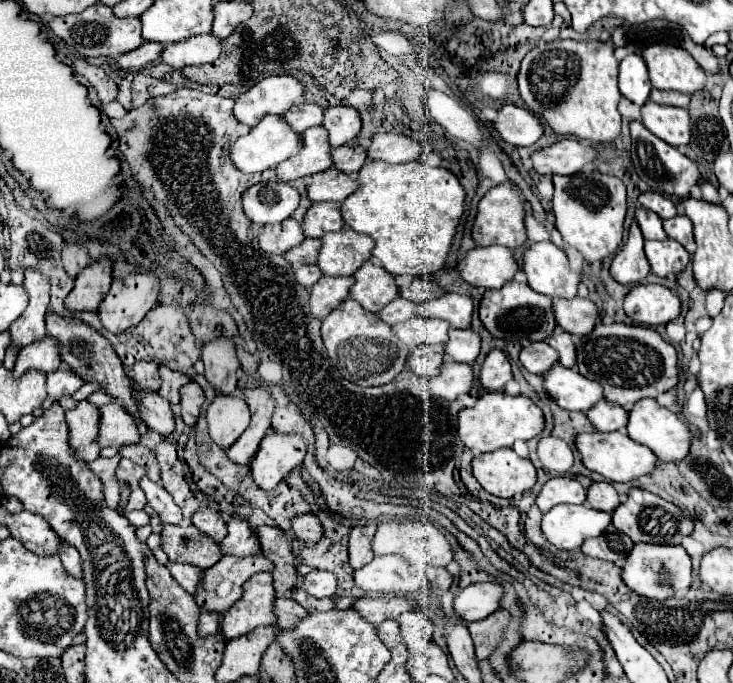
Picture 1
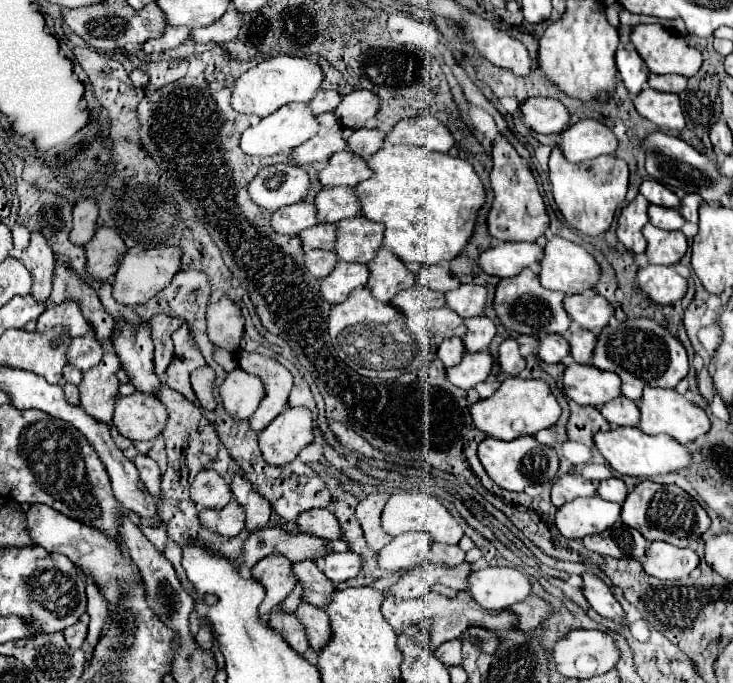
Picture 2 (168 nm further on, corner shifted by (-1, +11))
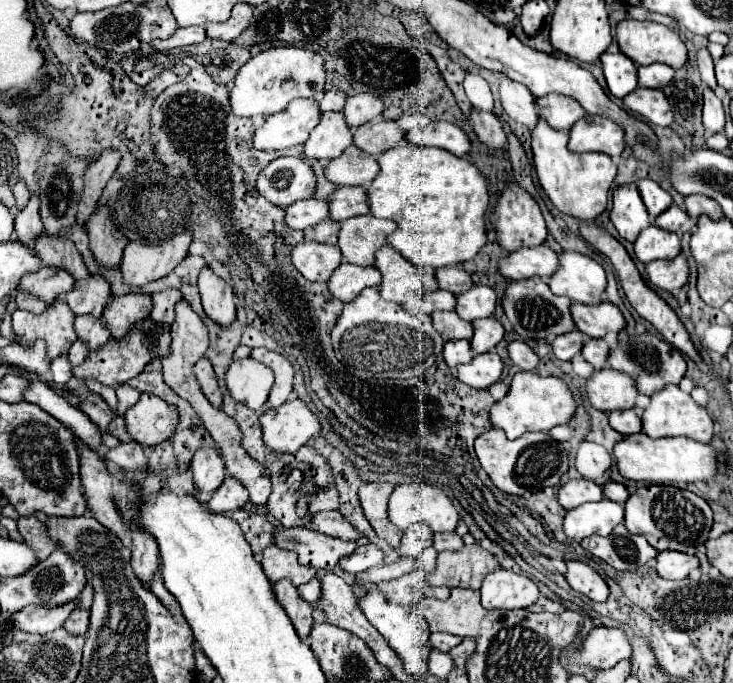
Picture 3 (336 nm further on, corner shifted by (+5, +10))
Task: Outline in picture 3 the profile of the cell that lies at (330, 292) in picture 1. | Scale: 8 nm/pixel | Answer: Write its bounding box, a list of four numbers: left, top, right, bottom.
[327,263,381,303]

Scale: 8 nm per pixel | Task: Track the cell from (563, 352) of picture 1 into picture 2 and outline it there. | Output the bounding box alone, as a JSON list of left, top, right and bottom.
[569,330,597,364]

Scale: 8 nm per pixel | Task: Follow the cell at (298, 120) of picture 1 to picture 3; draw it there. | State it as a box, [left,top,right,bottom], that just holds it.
[319,89,345,111]

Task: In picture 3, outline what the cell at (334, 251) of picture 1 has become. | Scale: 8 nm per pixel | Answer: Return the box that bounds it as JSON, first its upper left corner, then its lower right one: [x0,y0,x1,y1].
[339,215,397,265]

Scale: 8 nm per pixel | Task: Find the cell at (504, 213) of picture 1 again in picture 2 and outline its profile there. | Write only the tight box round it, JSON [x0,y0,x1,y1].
[487,134,549,242]

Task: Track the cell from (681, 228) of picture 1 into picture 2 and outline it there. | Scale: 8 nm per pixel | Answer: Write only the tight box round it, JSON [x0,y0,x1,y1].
[679,194,703,222]

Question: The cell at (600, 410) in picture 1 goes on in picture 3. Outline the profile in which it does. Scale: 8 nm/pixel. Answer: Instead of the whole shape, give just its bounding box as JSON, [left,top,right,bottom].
[609,409,641,435]

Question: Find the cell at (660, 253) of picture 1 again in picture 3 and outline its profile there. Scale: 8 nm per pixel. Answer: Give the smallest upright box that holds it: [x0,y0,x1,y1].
[635,225,679,263]

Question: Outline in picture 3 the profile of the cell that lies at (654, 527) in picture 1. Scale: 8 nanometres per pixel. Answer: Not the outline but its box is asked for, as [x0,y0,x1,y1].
[623,485,713,553]

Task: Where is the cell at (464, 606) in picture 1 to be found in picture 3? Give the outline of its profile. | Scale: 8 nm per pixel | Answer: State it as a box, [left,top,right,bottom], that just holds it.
[481,569,539,609]

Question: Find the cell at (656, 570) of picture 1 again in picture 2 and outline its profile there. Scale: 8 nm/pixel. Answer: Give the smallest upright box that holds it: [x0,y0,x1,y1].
[643,542,699,580]

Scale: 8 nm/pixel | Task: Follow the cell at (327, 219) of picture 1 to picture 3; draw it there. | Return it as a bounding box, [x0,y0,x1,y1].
[327,187,369,221]

